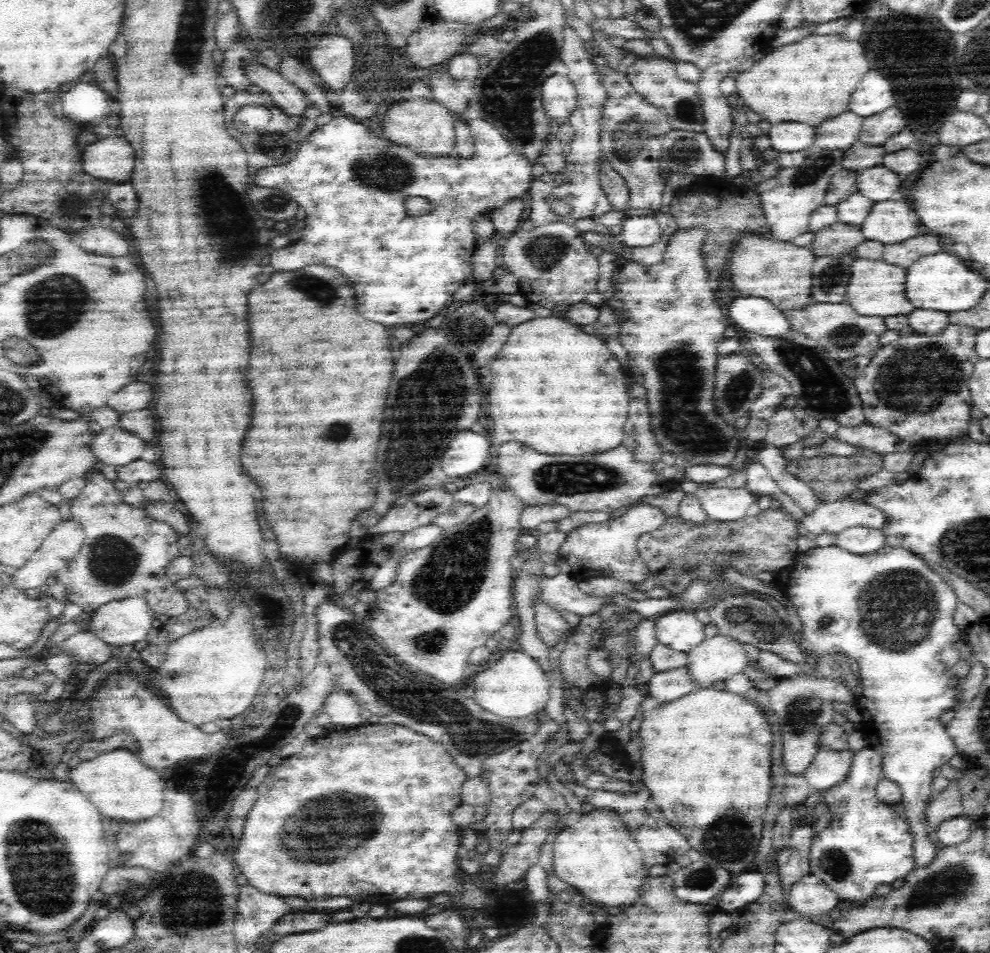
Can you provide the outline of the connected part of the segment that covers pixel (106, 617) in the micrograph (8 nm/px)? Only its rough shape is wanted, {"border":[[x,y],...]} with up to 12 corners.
{"border":[[144,597],[100,606],[89,630],[112,646],[145,640],[156,617]]}

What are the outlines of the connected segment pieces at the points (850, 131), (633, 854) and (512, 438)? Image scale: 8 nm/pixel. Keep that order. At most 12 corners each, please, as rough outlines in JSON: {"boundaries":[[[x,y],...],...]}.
{"boundaries":[[[840,114],[816,128],[820,149],[846,150],[862,118]],[[594,808],[553,842],[557,878],[627,908],[649,872],[620,815]],[[554,316],[490,364],[492,446],[622,444],[630,396],[602,340]]]}

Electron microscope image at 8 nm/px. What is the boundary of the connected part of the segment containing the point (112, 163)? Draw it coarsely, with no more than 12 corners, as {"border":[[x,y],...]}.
{"border":[[123,136],[81,151],[86,174],[128,182],[134,150]]}

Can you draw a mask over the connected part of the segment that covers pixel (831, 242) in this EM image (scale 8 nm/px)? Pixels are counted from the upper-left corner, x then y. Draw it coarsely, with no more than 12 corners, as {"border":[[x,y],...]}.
{"border":[[836,222],[815,233],[814,256],[854,253],[860,227]]}

